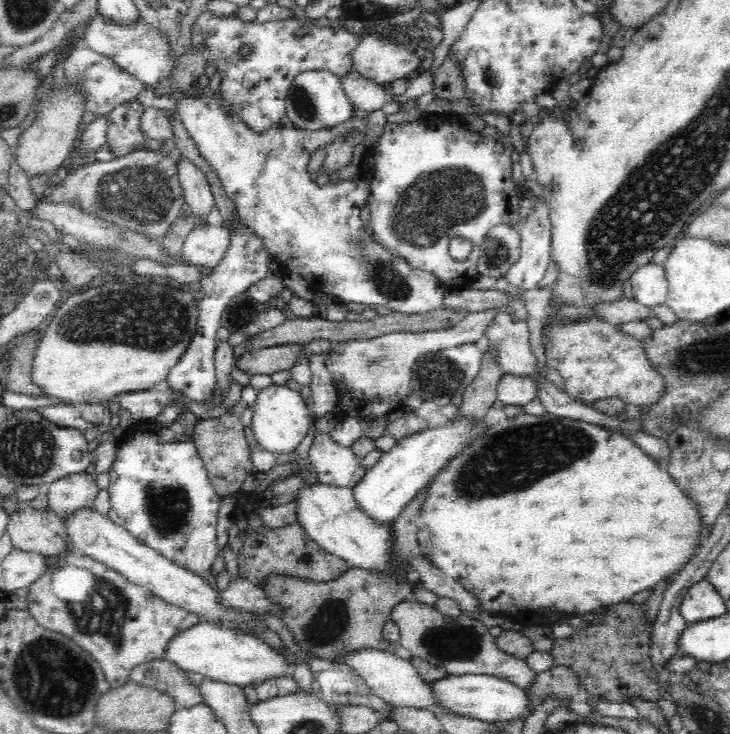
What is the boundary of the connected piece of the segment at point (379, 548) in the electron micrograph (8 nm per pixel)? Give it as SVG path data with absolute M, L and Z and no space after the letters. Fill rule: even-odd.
M317 478L304 481L290 502L296 507L297 524L319 547L339 556L349 566L382 572L390 564L392 525L376 524L354 501L351 487L322 484Z

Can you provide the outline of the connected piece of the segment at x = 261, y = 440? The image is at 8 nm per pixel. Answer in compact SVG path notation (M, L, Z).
M271 384L260 390L253 404L253 422L250 426L256 441L262 448L274 454L293 453L302 439L308 434L311 418L302 399L300 389L291 389L286 385Z

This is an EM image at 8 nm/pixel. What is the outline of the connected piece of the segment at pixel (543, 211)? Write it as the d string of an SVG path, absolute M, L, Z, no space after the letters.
M538 199L531 215L518 229L521 236L520 258L505 274L506 280L515 287L530 290L544 278L551 261L551 224L549 208Z

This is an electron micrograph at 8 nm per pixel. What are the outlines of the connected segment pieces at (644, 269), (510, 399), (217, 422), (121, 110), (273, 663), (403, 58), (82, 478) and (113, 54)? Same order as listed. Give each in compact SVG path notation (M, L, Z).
M648 263L634 271L631 277L634 300L650 308L665 304L668 294L668 281L664 267L656 263Z
M503 375L497 385L497 400L505 406L520 406L537 396L537 388L531 378Z
M238 402L231 406L226 414L211 420L200 420L194 426L194 443L198 449L198 455L205 462L208 471L208 480L214 487L219 498L222 496L238 496L244 498L240 488L246 476L254 474L252 461L250 461L250 448L244 434L240 418L245 410L245 405Z
M136 99L119 104L109 112L107 124L107 149L121 157L131 153L134 146L146 142L146 134L138 127L140 116L146 108Z
M205 619L192 628L178 632L165 649L164 659L184 672L196 672L221 684L239 687L270 678L280 679L293 671L291 664L274 647L244 631L236 631L228 626L218 627Z
M374 34L361 37L350 53L351 70L386 87L400 78L414 76L421 62L412 48Z
M79 472L54 480L44 488L44 495L49 511L60 519L66 519L80 508L93 508L98 491L95 475Z
M98 12L85 26L87 28L85 41L88 43L88 48L112 59L120 69L135 76L144 84L152 85L164 80L176 65L173 56L170 56L169 40L163 38L162 33L151 28L150 24L144 23L144 20L127 27L110 23Z

